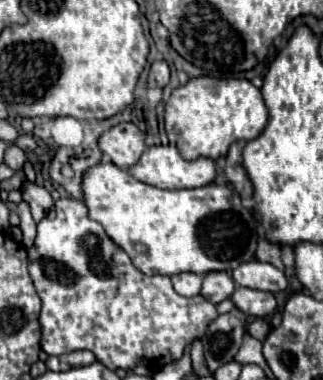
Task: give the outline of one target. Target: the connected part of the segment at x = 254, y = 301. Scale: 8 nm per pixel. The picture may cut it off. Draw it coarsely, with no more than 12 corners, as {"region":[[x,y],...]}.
{"region":[[237,288],[235,306],[263,318],[277,308],[271,292]]}

